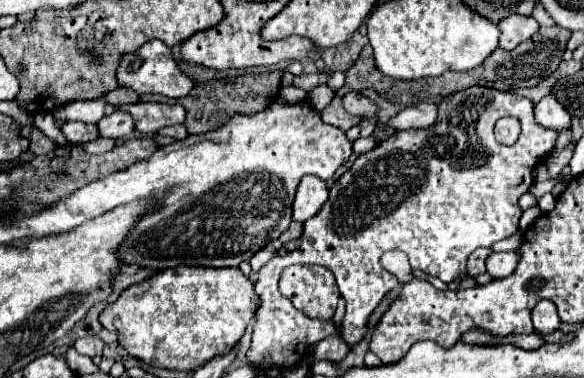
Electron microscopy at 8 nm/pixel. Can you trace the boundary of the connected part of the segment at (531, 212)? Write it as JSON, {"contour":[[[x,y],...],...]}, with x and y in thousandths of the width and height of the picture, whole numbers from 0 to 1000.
{"contour":[[[916,542],[916,548],[909,548],[909,553],[902,553],[902,558],[896,558],[896,569],[892,569],[892,585],[889,585],[889,606],[892,606],[892,616],[926,569],[930,558]]]}

